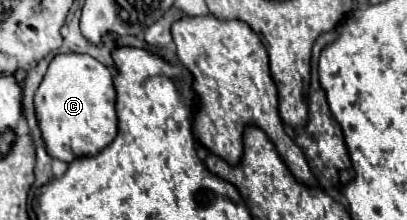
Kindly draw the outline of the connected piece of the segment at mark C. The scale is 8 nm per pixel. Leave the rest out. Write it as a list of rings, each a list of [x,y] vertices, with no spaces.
[[[56,54],[48,66],[48,72],[40,88],[34,94],[38,126],[42,130],[42,138],[50,156],[62,162],[72,162],[82,156],[94,156],[102,148],[106,148],[116,138],[116,130],[118,130],[114,104],[116,104],[116,90],[112,84],[112,74],[104,64],[100,64],[98,60],[86,54]]]

